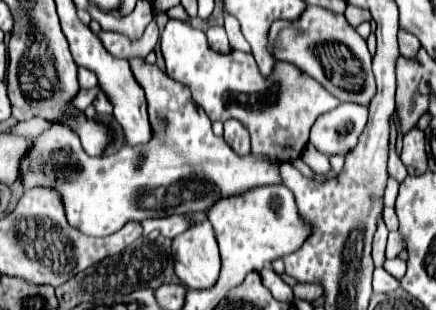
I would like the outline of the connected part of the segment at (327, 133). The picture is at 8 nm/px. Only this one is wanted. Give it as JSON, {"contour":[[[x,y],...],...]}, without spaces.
{"contour":[[[339,104],[335,110],[321,114],[311,128],[309,142],[323,154],[347,154],[363,132],[368,108],[357,104]]]}

